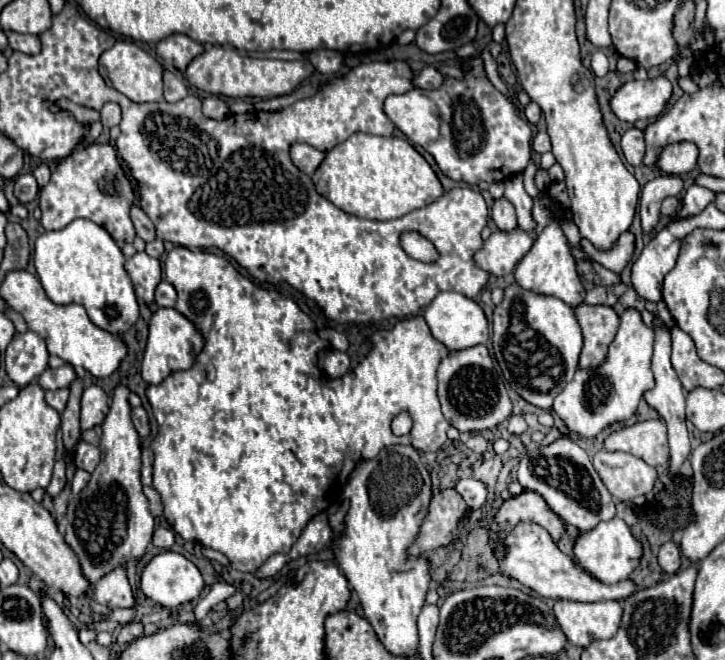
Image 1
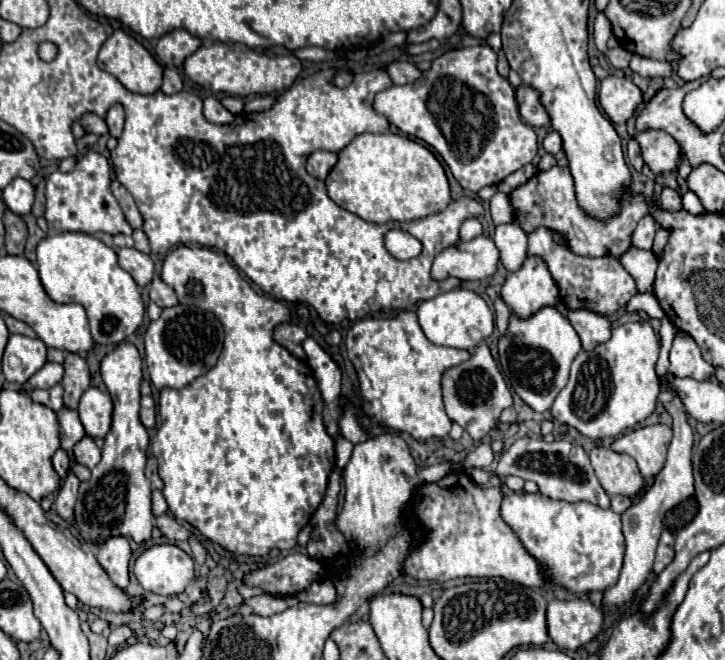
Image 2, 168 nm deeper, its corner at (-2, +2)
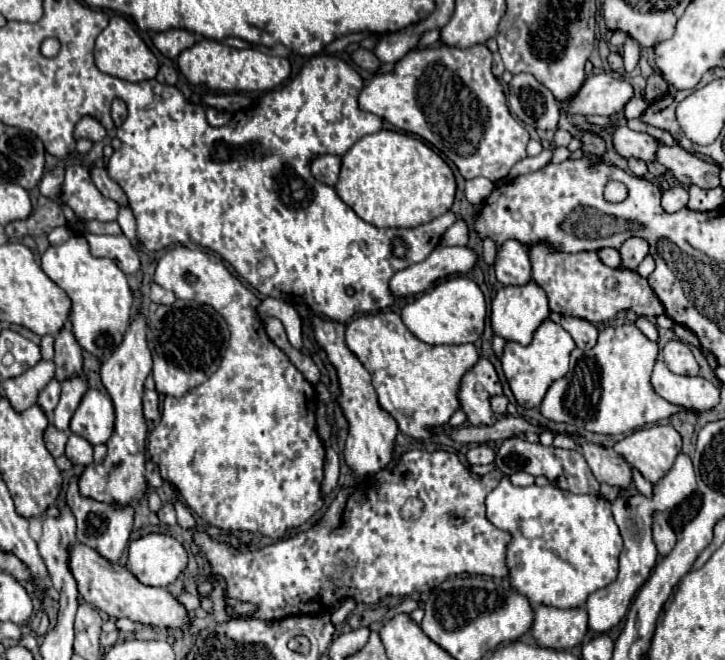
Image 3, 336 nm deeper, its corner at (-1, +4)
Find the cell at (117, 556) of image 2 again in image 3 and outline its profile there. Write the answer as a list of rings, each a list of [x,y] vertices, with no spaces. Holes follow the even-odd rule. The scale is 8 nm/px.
[[[77,477],[71,479],[71,483],[69,483],[67,505],[71,505],[71,511],[75,513],[75,519],[77,519],[77,541],[85,543],[85,545],[91,545],[109,563],[119,563],[125,547],[129,545],[129,535],[131,535],[131,527],[133,527],[133,507],[99,505],[97,501],[79,497]]]

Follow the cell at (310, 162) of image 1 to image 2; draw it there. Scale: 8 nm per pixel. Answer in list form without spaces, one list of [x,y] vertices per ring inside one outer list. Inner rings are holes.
[[[314,151],[310,157],[308,157],[308,173],[316,179],[326,179],[326,175],[332,171],[332,167],[336,165],[338,157],[336,153],[330,153],[330,151]]]

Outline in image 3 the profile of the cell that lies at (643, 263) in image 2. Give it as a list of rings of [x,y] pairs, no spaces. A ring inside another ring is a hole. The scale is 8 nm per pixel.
[[[599,249],[597,251],[599,253],[599,259],[605,263],[605,265],[609,265],[609,267],[619,267],[621,265],[621,255],[619,255],[619,251],[617,249]]]

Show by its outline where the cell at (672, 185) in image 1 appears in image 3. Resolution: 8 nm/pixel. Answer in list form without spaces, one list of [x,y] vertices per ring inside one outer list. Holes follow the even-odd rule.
[[[629,237],[623,247],[619,249],[621,257],[623,257],[623,269],[637,269],[637,265],[645,259],[645,255],[649,253],[649,243],[641,237]]]

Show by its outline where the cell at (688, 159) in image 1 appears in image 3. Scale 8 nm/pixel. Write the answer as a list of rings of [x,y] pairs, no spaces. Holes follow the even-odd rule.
[[[617,127],[613,133],[613,145],[617,153],[627,159],[637,157],[637,159],[643,159],[645,163],[657,159],[659,141],[649,133],[631,131],[629,127]]]

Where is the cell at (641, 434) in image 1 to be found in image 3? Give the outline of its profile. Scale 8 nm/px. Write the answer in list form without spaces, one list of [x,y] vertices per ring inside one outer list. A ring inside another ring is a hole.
[[[653,425],[637,429],[613,447],[651,483],[659,481],[671,469],[681,451],[681,435],[671,425]]]

